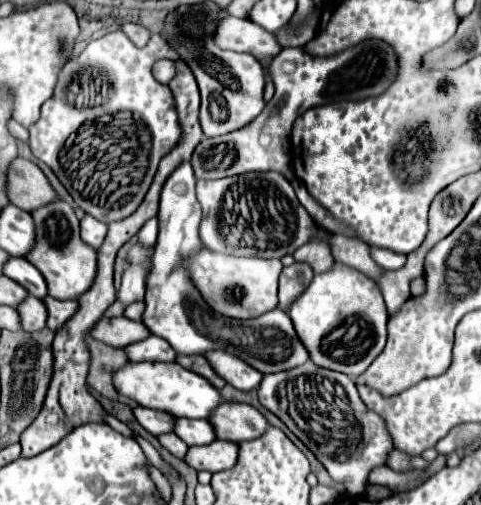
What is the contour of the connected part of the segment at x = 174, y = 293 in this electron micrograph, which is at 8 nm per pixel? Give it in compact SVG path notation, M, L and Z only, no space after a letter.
M183 161L181 165L177 165L177 169L167 177L163 191L161 191L161 205L159 205L159 239L155 245L155 255L153 255L153 269L151 275L147 277L147 293L145 293L145 313L143 313L143 323L147 325L147 329L157 335L163 337L165 341L169 341L169 345L179 353L179 355L203 355L209 351L227 351L235 357L241 357L245 363L249 363L251 367L255 367L257 371L261 371L263 375L267 373L279 373L279 371L287 371L293 367L299 367L303 363L309 361L307 349L305 345L299 341L293 323L289 319L289 315L275 307L273 311L263 313L257 319L249 319L249 321L237 321L237 319L229 319L223 315L217 315L215 311L209 309L209 305L199 297L199 291L193 287L193 283L189 281L187 273L183 269L177 267L177 263L189 255L191 251L197 251L201 247L199 241L199 221L201 221L201 207L199 201L195 199L195 175L193 175L193 167L189 161Z

